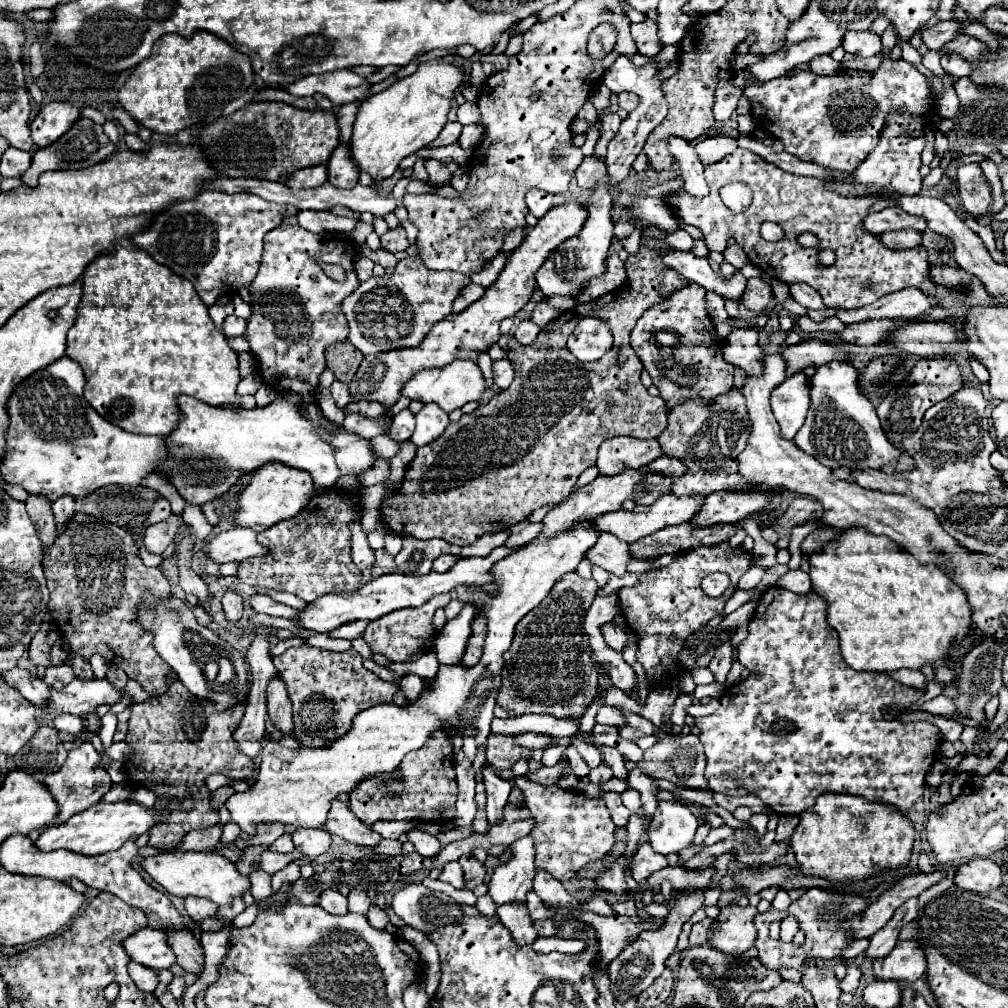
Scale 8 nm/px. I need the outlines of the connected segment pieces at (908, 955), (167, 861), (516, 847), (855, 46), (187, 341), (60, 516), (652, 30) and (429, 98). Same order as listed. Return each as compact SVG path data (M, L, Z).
M918 940L898 942L896 948L884 958L876 960L874 974L878 980L906 980L916 982L926 972L926 956Z
M164 852L144 858L144 870L174 896L200 896L218 906L232 904L234 898L244 896L250 890L250 878L236 870L236 864L218 852Z
M520 838L512 842L514 858L508 864L502 864L494 870L488 882L488 896L496 906L508 902L524 902L526 894L532 890L534 880L534 844L532 838Z
M864 30L864 32L846 32L844 36L844 50L856 56L878 56L882 52L880 36Z
M130 238L116 240L114 248L118 248L116 254L98 256L84 270L82 300L66 344L66 356L76 360L84 370L84 398L90 406L104 420L126 432L168 436L176 430L180 420L180 394L194 396L212 406L234 404L236 386L240 382L238 356L228 346L226 336L214 328L208 306L200 300L194 286L136 248Z
M62 496L60 500L54 502L52 510L54 510L54 518L56 518L56 528L64 528L64 524L70 520L70 516L74 512L74 498Z
M650 18L640 24L632 24L632 38L638 46L638 52L644 56L656 56L662 50L662 44L658 40L658 26Z
M424 62L412 76L400 78L384 92L364 100L356 114L354 134L348 142L356 168L368 172L374 182L382 182L396 172L402 158L434 142L448 122L446 114L450 110L450 98L462 78L464 74L460 68L450 62Z

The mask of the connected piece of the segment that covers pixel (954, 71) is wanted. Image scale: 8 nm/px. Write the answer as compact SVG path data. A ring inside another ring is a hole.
M942 52L940 54L940 62L942 62L942 68L954 76L954 82L960 78L960 76L968 76L972 72L972 64L968 60L964 60L960 54L956 52Z

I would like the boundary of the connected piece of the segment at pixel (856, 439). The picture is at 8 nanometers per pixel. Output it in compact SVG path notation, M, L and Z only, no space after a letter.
M848 362L818 366L816 374L812 376L812 404L806 422L796 434L794 442L798 448L808 452L810 456L816 456L816 460L830 468L846 466L860 472L868 468L880 470L884 464L896 464L904 450L888 442L872 402L866 396L860 396L856 380L858 372Z

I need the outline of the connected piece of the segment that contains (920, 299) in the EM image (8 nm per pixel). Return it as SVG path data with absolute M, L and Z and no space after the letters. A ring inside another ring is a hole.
M904 288L882 296L870 306L856 310L840 310L836 316L846 324L880 320L880 318L914 318L936 304L938 304L936 296L928 296L928 294L924 296L924 292L918 288Z

